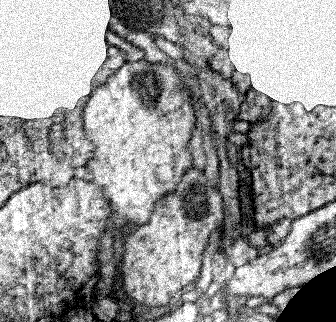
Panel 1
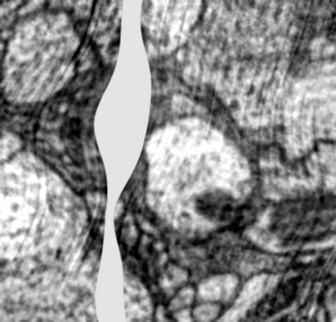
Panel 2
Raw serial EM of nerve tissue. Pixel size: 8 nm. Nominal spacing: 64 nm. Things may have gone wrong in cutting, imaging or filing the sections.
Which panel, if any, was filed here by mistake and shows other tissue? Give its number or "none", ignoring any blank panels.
none

